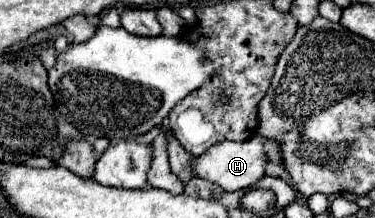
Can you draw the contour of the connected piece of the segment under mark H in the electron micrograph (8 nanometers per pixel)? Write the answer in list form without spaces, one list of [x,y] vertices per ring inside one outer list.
[[[251,137],[241,143],[235,143],[235,141],[215,143],[203,155],[191,159],[191,169],[195,177],[207,179],[223,187],[225,191],[241,191],[241,189],[253,187],[265,175],[265,167],[267,167],[267,157],[265,157],[263,143],[259,137]]]

